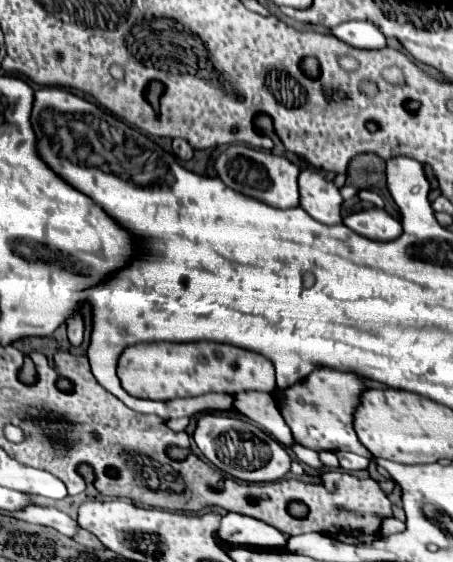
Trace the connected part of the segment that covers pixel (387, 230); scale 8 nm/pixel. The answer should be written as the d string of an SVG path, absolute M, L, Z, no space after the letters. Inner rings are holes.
M381 208L355 212L343 220L347 228L369 240L395 240L401 236L401 224Z

